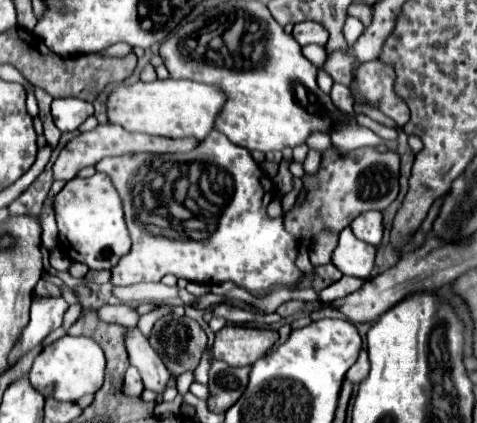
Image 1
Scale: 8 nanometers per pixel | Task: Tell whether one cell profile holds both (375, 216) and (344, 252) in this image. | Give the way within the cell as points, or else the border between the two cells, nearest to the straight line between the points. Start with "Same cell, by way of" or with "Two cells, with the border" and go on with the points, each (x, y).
Two cells, with the border (350, 227), (352, 229), (352, 232), (356, 235), (356, 238), (359, 238), (360, 240), (363, 240), (368, 244), (373, 244), (375, 247), (377, 247)

